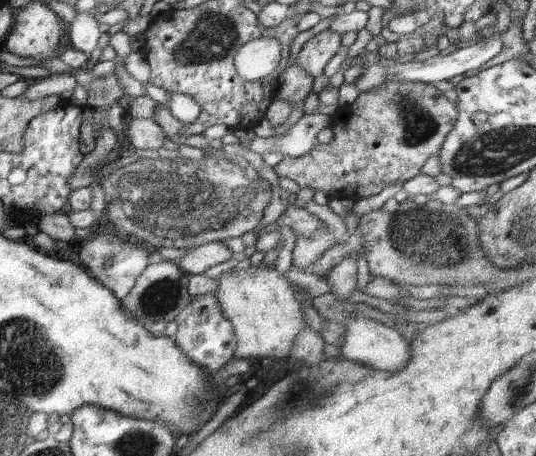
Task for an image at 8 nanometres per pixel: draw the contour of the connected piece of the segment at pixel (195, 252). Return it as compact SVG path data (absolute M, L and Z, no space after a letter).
M209 242L205 245L188 248L188 250L183 258L174 260L175 265L188 275L203 274L209 267L215 267L229 259L242 260L245 257L238 246L229 249L223 242Z

